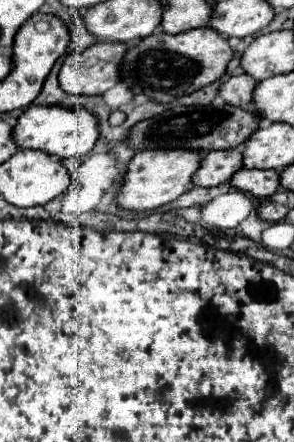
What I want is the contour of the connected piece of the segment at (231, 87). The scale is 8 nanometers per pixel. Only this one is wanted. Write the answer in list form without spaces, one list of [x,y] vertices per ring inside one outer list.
[[[242,73],[236,77],[230,77],[222,87],[220,87],[220,97],[236,107],[252,107],[254,105],[254,87],[256,87],[256,79],[252,79],[250,75]]]

